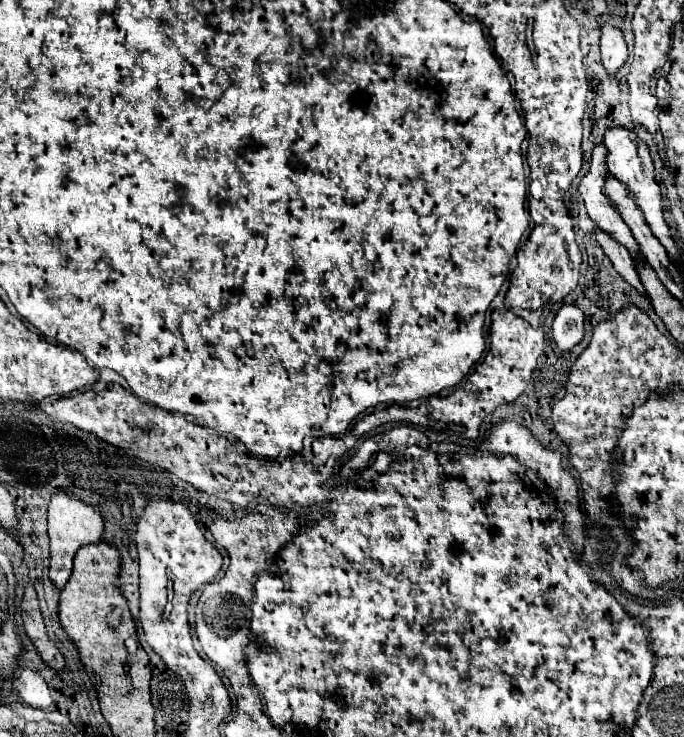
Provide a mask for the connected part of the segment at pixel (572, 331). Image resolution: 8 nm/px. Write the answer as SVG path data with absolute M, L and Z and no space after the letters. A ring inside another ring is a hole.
M562 305L552 323L554 343L562 351L570 351L584 335L584 313L576 305Z

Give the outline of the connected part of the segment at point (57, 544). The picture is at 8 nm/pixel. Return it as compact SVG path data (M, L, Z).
M58 491L48 505L48 535L50 535L50 581L54 583L54 587L60 591L70 573L72 573L72 559L76 555L76 551L82 545L88 543L98 543L104 531L104 521L102 515L92 507L82 503L78 497L68 495L64 491Z

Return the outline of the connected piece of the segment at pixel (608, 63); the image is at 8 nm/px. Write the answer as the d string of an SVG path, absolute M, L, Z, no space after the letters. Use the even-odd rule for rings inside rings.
M604 23L602 25L602 37L600 37L600 55L602 55L602 65L610 75L616 75L622 65L628 59L626 43L622 37L622 31Z

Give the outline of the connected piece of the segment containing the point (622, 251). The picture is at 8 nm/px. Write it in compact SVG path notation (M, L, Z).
M594 225L594 233L596 233L596 239L598 239L600 247L602 247L604 253L608 255L608 259L614 263L616 271L618 271L632 287L636 287L642 295L646 295L644 289L642 289L640 277L638 277L638 273L636 273L636 267L634 267L634 261L632 261L632 255L628 253L628 249L626 249L624 245L620 245L618 241L612 241L612 237L610 237L608 233L604 233L602 229L598 229L596 225Z

